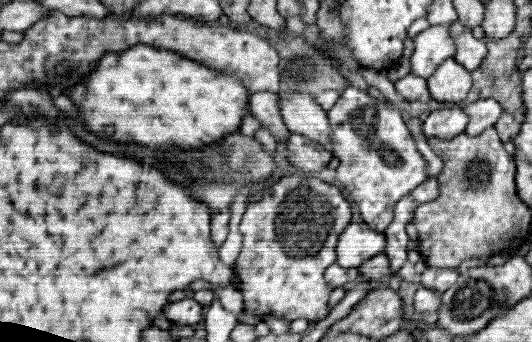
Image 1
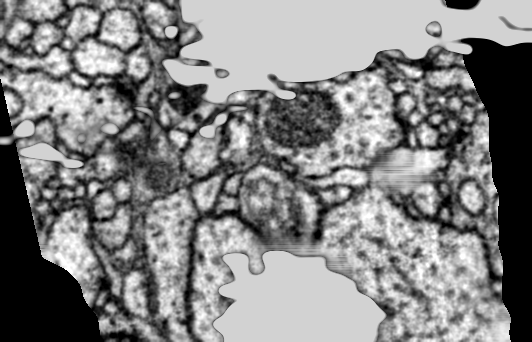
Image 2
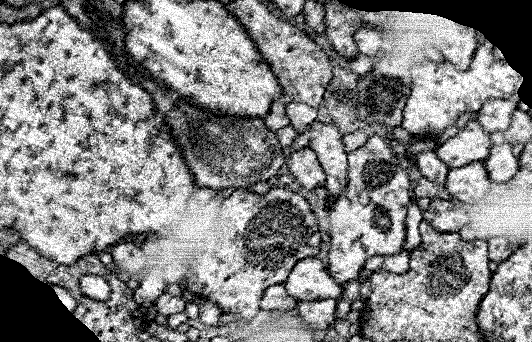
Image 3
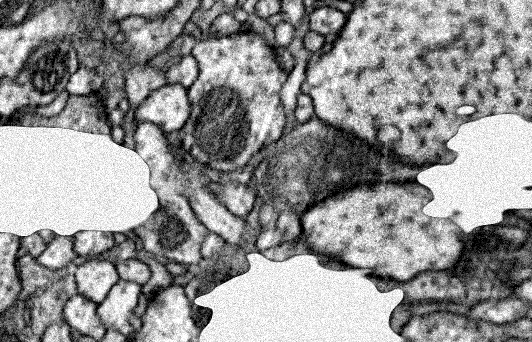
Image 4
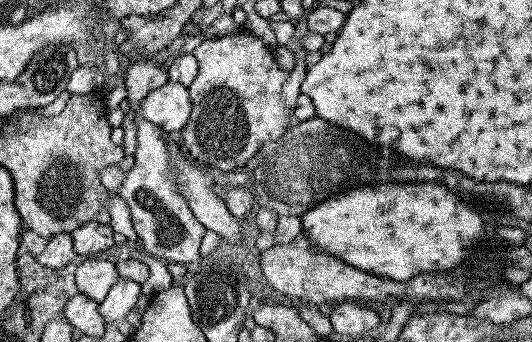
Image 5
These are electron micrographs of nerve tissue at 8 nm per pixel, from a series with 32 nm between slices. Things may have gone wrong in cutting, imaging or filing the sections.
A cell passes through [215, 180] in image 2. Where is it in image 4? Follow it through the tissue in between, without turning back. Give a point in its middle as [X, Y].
[269, 239]

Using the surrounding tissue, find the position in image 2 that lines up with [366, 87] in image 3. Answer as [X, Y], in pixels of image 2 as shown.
[135, 169]

